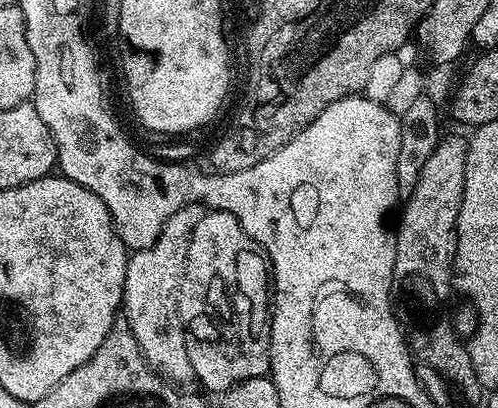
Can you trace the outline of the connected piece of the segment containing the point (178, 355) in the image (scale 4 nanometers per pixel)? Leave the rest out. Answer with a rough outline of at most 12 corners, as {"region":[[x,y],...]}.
{"region":[[202,204],[131,252],[122,311],[147,365],[195,380],[179,287]]}

